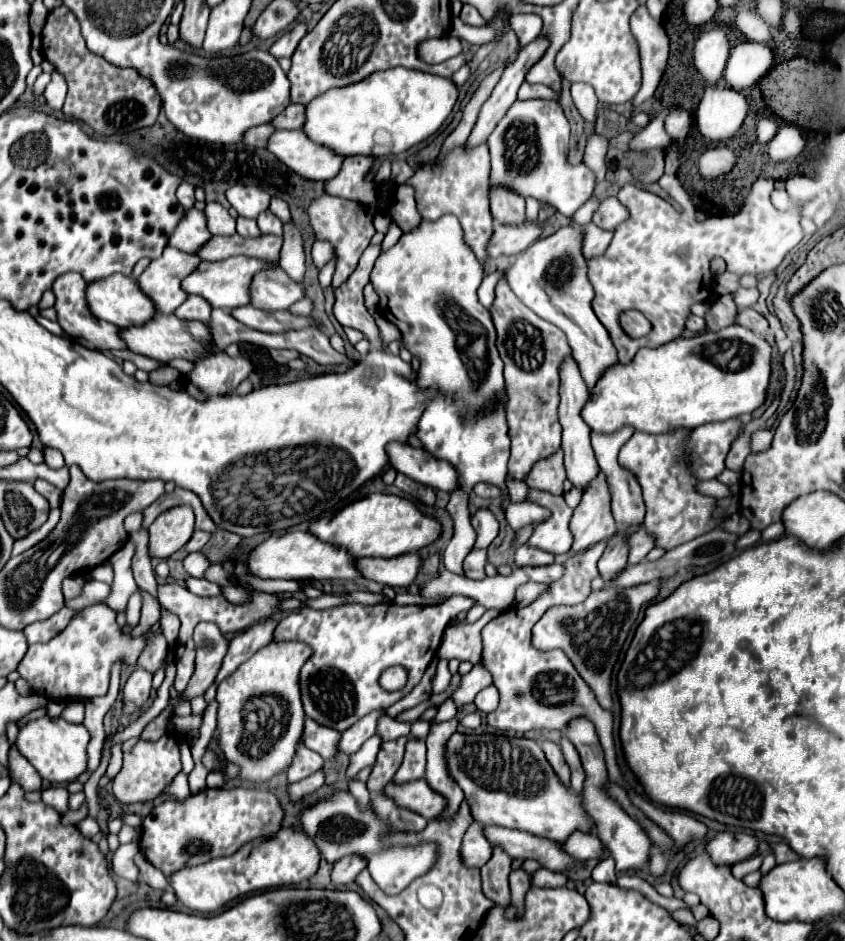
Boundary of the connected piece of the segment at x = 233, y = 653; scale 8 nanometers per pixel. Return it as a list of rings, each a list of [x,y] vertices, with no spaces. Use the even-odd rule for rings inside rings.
[[[268,618],[268,620],[262,620],[262,622],[256,622],[254,626],[246,628],[244,632],[236,634],[232,640],[230,640],[230,648],[228,648],[228,654],[222,662],[222,668],[216,676],[216,682],[222,682],[226,676],[230,676],[244,660],[248,660],[254,652],[258,652],[262,646],[266,646],[270,640],[272,640],[272,634],[274,634],[274,628],[276,628],[276,620]]]

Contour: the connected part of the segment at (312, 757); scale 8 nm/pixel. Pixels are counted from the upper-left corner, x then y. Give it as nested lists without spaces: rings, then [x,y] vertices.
[[[300,746],[300,748],[296,750],[294,762],[292,762],[290,768],[286,770],[288,782],[300,782],[300,780],[308,778],[310,774],[318,772],[322,766],[324,766],[324,760],[322,760],[320,754],[312,752],[312,750],[306,748],[306,746]]]

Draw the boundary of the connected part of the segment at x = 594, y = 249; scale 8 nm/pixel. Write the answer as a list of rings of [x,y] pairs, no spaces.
[[[588,222],[588,224],[580,226],[580,228],[584,232],[584,236],[582,236],[582,252],[584,254],[598,256],[608,248],[608,244],[612,240],[612,232],[596,228],[592,222]]]

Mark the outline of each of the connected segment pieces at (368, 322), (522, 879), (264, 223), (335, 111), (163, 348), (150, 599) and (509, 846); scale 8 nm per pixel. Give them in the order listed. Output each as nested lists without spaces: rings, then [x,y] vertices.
[[[368,246],[362,252],[352,276],[340,288],[334,290],[334,296],[336,296],[334,316],[344,328],[350,326],[350,328],[364,332],[364,336],[372,342],[372,346],[380,350],[382,340],[380,340],[374,318],[368,314],[368,310],[364,306],[364,296],[362,296],[362,290],[370,280],[370,272],[372,272],[378,256],[380,256],[380,246]]]
[[[516,870],[510,874],[510,890],[512,890],[512,904],[518,906],[518,918],[522,916],[522,900],[530,886],[530,874],[524,870]]]
[[[270,210],[262,212],[262,214],[256,218],[256,222],[258,222],[258,228],[262,230],[262,234],[282,236],[282,224],[280,224],[280,220],[278,220]]]
[[[388,68],[372,72],[362,82],[312,98],[304,110],[304,134],[314,144],[326,146],[340,156],[394,156],[432,136],[452,112],[458,88],[448,78],[424,74],[410,68]]]
[[[156,314],[152,320],[148,320],[142,326],[132,326],[132,328],[122,328],[120,336],[124,336],[124,342],[128,344],[128,350],[134,354],[142,354],[148,358],[156,358],[160,362],[168,362],[172,358],[184,358],[184,360],[192,360],[196,356],[204,358],[208,356],[208,352],[204,350],[204,344],[210,342],[210,330],[208,324],[204,322],[186,322],[186,320],[178,320],[174,314]]]
[[[140,590],[140,594],[142,594],[142,618],[140,618],[140,626],[130,630],[129,634],[132,637],[142,636],[160,618],[160,604],[158,604],[158,600],[152,594],[144,592],[144,590]]]
[[[484,826],[484,836],[492,846],[500,846],[512,858],[534,858],[540,860],[542,866],[556,872],[566,872],[574,862],[570,856],[566,856],[566,852],[560,852],[554,840],[538,838],[528,832]]]

